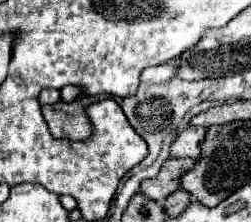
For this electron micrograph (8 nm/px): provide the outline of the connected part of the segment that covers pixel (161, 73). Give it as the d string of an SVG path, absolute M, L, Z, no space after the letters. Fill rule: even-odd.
M165 63L165 65L157 65L157 67L149 67L143 71L141 81L153 81L153 83L165 83L169 79L175 77L175 67Z

